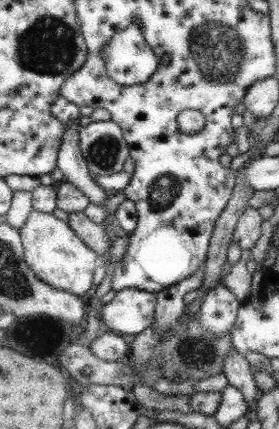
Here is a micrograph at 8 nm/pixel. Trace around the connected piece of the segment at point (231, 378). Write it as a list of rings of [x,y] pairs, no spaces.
[[[234,349],[227,358],[223,360],[223,374],[227,384],[235,387],[243,394],[245,404],[250,405],[256,399],[256,382],[251,375],[249,364],[243,356],[240,356]]]

